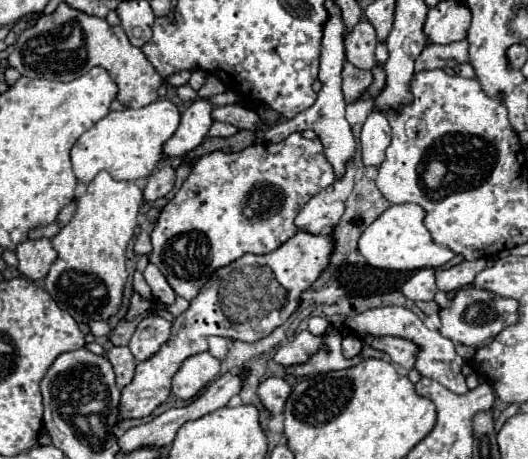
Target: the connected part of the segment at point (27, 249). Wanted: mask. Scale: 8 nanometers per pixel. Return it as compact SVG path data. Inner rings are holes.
M38 239L38 241L24 241L18 245L18 271L26 275L28 279L44 279L50 265L56 261L58 253L54 251L50 239Z

